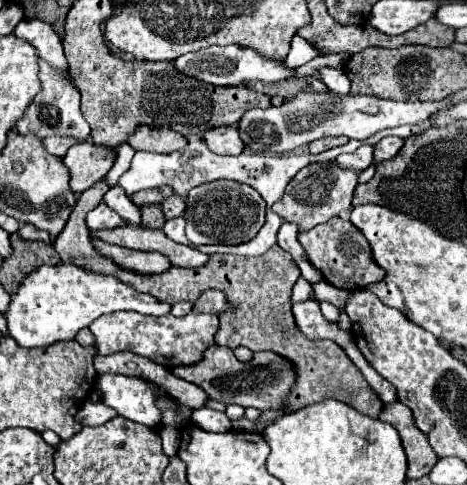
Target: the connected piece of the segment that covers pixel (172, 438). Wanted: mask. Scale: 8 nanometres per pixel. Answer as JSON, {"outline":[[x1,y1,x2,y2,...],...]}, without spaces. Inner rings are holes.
{"outline":[[162,426,160,430,160,438,162,438,162,450,168,458,174,458,178,452,178,444,180,444,180,430,172,428,172,426]]}

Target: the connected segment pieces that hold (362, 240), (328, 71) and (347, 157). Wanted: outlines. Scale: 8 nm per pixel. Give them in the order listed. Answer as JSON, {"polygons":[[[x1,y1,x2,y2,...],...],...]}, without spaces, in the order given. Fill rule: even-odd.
{"polygons":[[[332,218,324,224,314,226,308,232,298,234,300,244,308,252,308,260,322,272,322,276,344,290,362,290,372,282,380,282,384,278,384,270,374,262,372,258,372,248,366,240,366,236,350,222,344,218]],[[324,68,320,72,320,80,336,94,340,96,346,96,350,92,350,80,346,78,346,74,342,70,336,70,336,68]],[[360,146,360,148,358,148,356,152,352,152,352,154,340,154,340,156,338,156,338,166,348,168,348,170,354,170,354,172,362,172,362,170,366,170,368,166,374,164,372,152,374,152,372,146]]]}

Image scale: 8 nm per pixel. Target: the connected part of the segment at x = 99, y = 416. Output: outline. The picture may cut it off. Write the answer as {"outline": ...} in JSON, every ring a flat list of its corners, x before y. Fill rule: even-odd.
{"outline":[[86,402,76,412,76,422,82,424,82,426,102,426,114,416,116,416,116,410,108,408,106,404,102,404,102,402,96,402,96,404]]}

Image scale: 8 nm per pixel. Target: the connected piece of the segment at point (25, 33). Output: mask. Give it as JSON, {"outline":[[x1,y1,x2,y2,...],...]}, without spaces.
{"outline":[[22,20,16,26,14,34,26,40,28,44,32,44,34,48,38,48,40,58,44,58,58,74,68,74,68,64,64,58,62,42,58,34,50,28,50,24,42,20]]}

